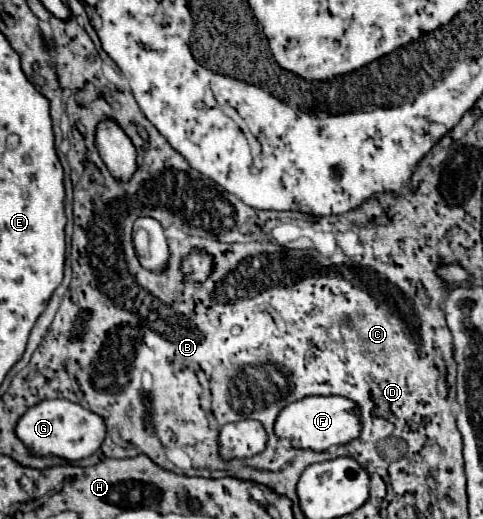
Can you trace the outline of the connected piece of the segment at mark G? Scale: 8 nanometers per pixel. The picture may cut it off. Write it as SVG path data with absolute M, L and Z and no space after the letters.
M46 399L30 407L16 423L16 437L36 457L60 457L66 461L80 461L90 457L104 441L106 427L102 417L66 399Z

